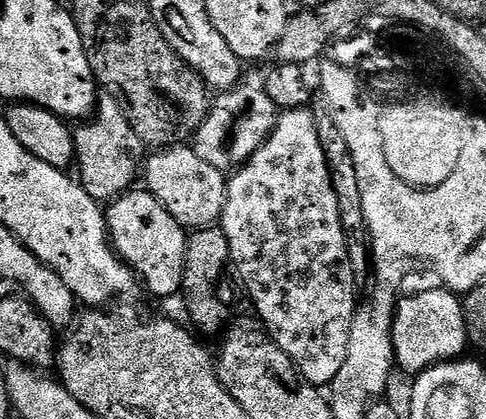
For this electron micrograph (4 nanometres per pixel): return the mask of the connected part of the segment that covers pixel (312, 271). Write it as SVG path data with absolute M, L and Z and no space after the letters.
M310 107L288 108L280 111L274 130L257 150L257 154L250 156L245 164L230 173L221 227L229 242L231 264L239 271L239 276L247 287L247 296L251 299L256 314L259 315L258 323L265 329L272 342L295 363L295 369L303 375L303 379L316 386L330 386L337 378L337 374L341 374L341 366L345 366L345 354L349 354L351 327L355 325L357 311L357 299L355 300L357 281L353 274L353 266L349 262L347 235L341 226L341 214L337 210L337 194L333 194L333 182L329 178L325 150L321 150L321 138L317 134L315 113Z

